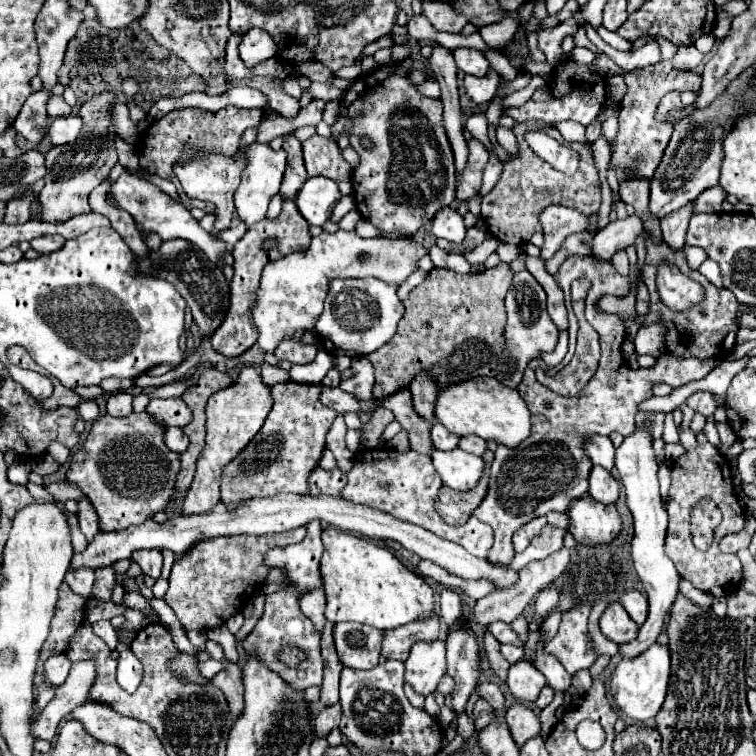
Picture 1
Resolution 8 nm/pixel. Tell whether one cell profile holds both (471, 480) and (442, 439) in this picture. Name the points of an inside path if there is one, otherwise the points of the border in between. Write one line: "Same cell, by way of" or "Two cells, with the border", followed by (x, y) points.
Two cells, with the border (435, 448), (444, 451), (451, 451), (452, 449), (455, 449), (458, 446)

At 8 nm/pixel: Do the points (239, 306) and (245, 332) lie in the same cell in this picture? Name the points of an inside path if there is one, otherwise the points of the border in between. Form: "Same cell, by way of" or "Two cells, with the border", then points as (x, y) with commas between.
Same cell, by way of (238, 321)

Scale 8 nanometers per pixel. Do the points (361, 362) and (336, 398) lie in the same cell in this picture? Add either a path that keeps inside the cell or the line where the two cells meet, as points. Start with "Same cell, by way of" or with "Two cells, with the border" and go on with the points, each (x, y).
Two cells, with the border (339, 387), (340, 389), (342, 389), (342, 391), (345, 391), (346, 393), (353, 395), (358, 401), (364, 403)

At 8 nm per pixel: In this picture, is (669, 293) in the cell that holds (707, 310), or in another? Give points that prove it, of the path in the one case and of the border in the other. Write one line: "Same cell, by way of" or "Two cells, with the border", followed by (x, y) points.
Two cells, with the border (698, 305), (703, 301), (705, 295), (705, 288), (703, 288), (702, 285)

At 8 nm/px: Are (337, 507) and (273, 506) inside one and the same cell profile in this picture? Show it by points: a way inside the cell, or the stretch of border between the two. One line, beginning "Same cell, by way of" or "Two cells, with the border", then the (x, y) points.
Same cell, by way of (305, 506)

